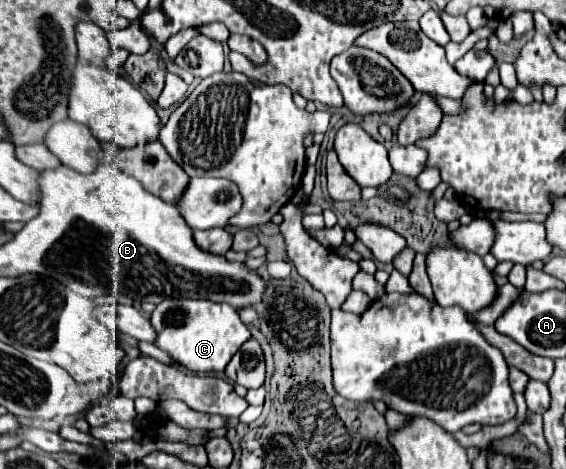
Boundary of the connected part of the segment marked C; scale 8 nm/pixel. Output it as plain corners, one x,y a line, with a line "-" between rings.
167,298
155,306
151,314
151,324
157,332
153,344
167,352
177,366
197,374
223,372
231,356
251,338
251,332
241,322
233,306
207,300

